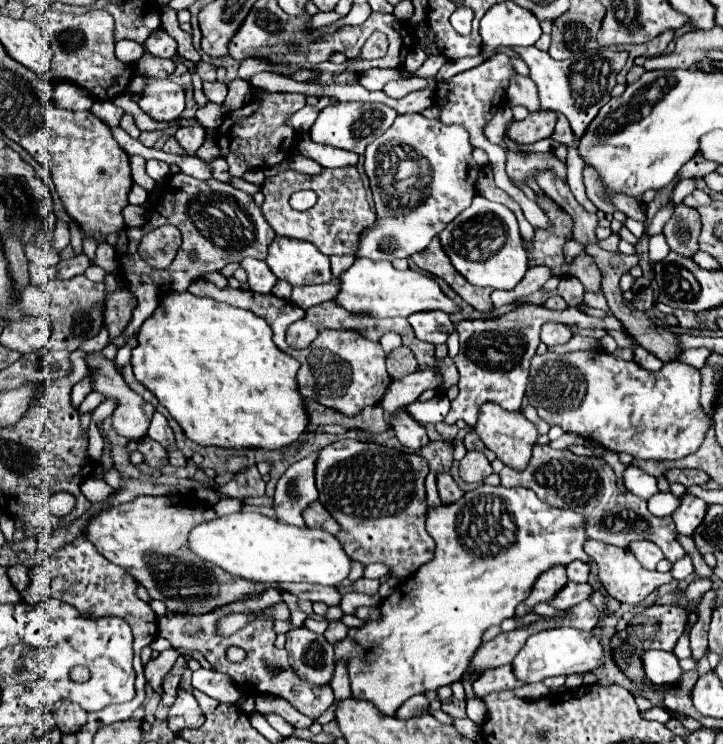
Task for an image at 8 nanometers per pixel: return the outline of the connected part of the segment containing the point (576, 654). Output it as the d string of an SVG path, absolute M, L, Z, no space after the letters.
M551 628L529 636L525 646L513 658L513 672L523 684L543 682L551 676L567 676L573 672L589 672L601 662L601 644L589 632L579 632L575 628Z

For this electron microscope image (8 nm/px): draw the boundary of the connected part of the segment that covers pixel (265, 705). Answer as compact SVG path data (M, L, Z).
M257 696L255 698L255 712L259 714L277 714L281 718L285 718L287 722L291 722L297 728L309 728L311 726L311 718L303 716L299 710L295 710L287 700L277 698L277 696Z

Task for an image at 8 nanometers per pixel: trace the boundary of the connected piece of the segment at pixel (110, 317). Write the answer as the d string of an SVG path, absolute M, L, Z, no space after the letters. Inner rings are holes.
M117 288L109 298L107 298L107 308L105 308L105 324L109 330L109 336L117 336L129 322L129 316L135 306L135 298L127 288Z

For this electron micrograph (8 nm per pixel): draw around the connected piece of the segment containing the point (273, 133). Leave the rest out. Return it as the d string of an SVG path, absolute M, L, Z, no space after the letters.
M265 92L259 98L253 98L249 104L241 106L235 112L223 116L221 126L217 128L217 144L221 156L229 164L231 176L243 176L253 168L273 168L289 158L297 144L297 130L287 124L287 120L305 106L305 94L287 94L287 92Z

